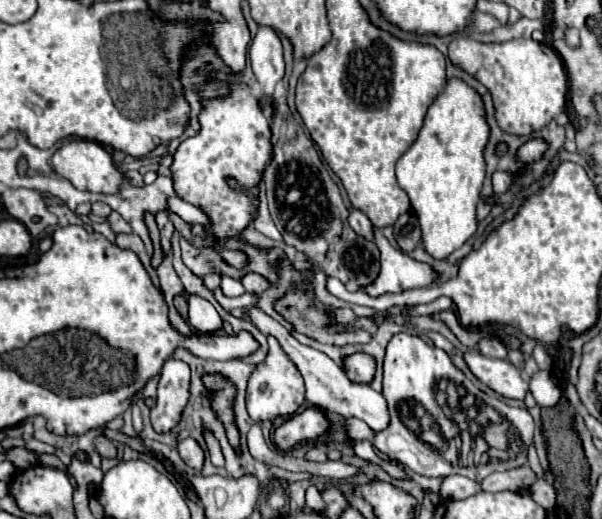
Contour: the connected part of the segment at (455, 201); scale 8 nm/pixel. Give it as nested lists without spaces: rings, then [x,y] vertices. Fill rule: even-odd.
[[[450,78],[444,90],[428,106],[416,142],[400,156],[396,164],[398,184],[408,194],[412,210],[418,214],[422,226],[422,246],[434,258],[448,258],[456,248],[460,248],[468,238],[476,234],[476,204],[480,200],[480,190],[486,176],[484,148],[488,144],[488,138],[490,138],[490,126],[486,122],[482,96],[464,80]]]

